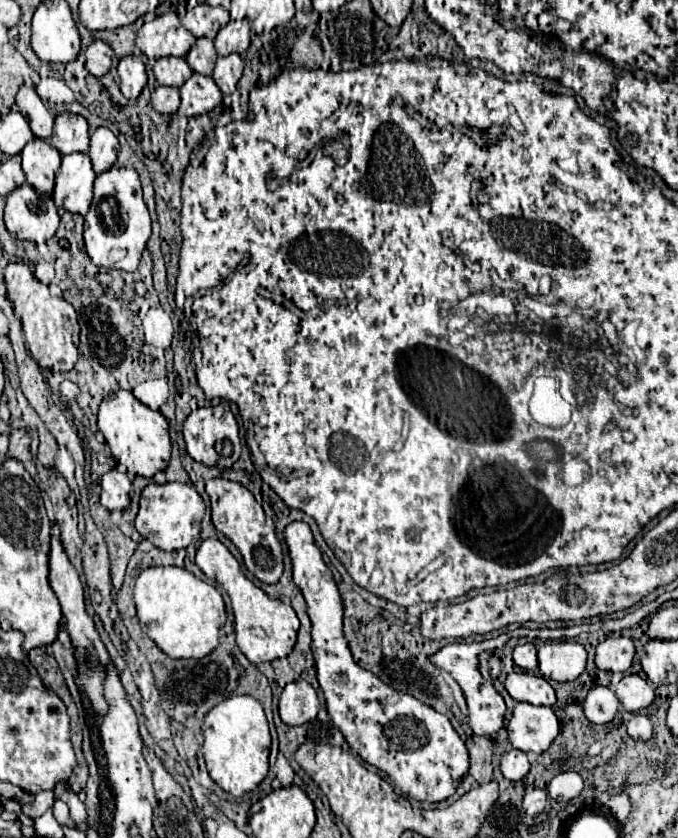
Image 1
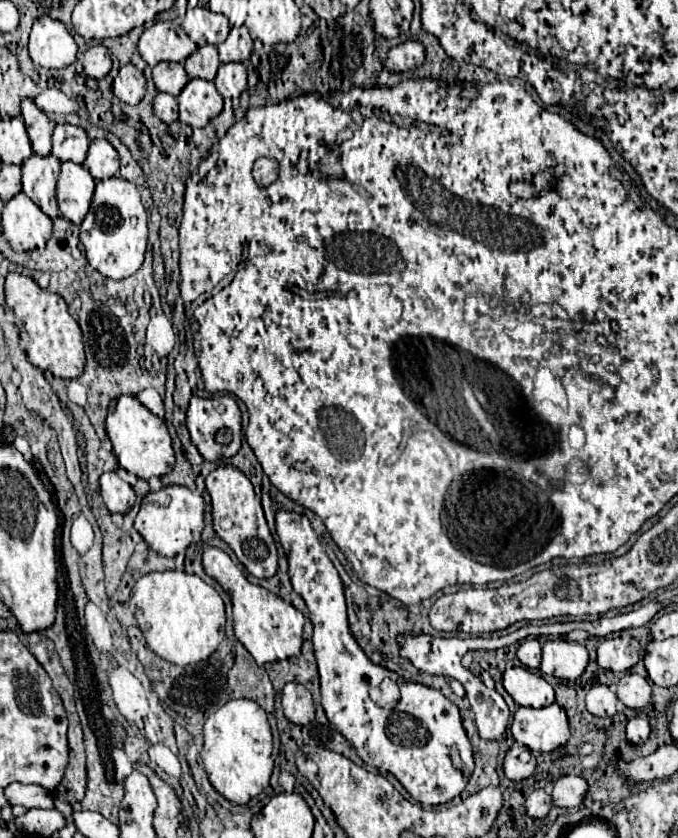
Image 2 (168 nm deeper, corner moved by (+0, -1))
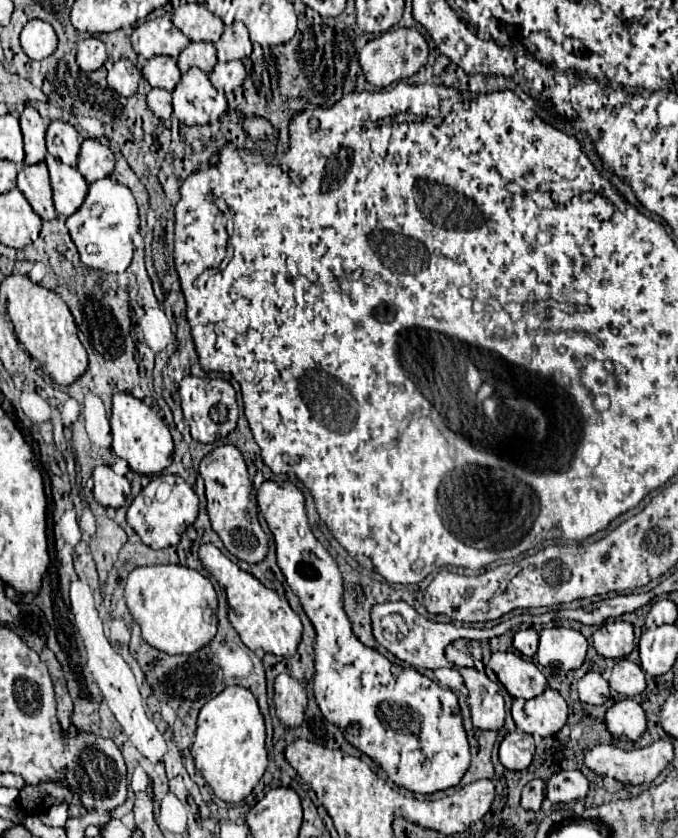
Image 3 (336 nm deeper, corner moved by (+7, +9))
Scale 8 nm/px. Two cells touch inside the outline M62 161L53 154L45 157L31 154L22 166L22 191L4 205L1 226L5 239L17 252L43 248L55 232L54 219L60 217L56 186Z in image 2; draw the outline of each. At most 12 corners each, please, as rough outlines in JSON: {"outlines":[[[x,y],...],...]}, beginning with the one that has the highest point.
{"outlines":[[[31,154],[22,190],[51,220],[60,217],[56,186],[62,161]],[[23,190],[1,226],[17,252],[43,248],[54,220]]]}

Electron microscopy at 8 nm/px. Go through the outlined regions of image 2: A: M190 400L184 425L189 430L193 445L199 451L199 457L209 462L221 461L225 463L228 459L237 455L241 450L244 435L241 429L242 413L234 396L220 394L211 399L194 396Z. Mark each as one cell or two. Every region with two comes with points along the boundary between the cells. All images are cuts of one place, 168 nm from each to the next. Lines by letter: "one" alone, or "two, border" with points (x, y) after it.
A: one

